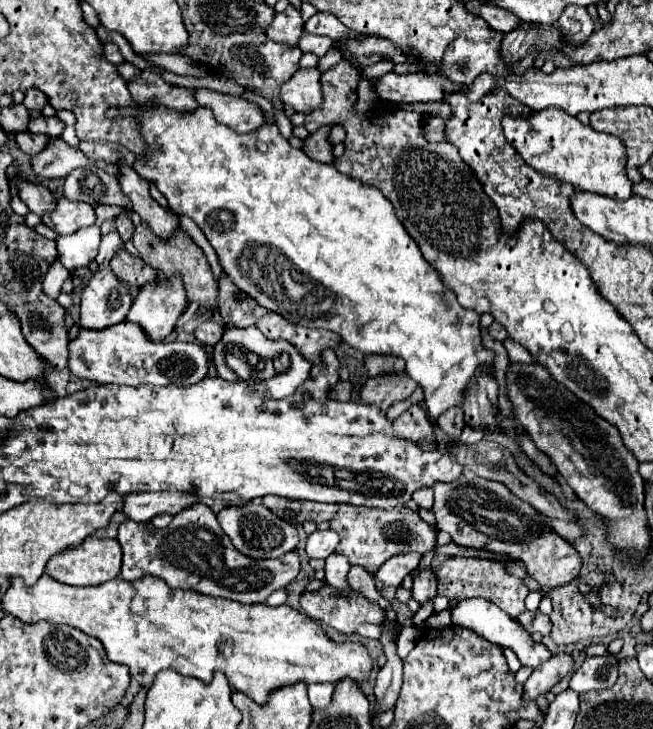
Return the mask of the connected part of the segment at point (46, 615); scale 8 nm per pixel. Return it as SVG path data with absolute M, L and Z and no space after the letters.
M43 574L33 586L25 586L23 580L19 580L19 578L11 578L11 584L9 584L9 586L11 586L11 588L1 594L1 604L3 604L3 612L5 612L5 614L11 614L11 616L23 620L25 624L35 624L35 622L39 622L39 620L47 620L47 622L55 622L55 624L69 624L69 626L73 626L73 628L77 628L77 630L81 630L81 632L85 632L85 634L89 634L89 636L93 636L93 638L97 638L97 640L105 646L107 656L109 656L113 662L125 664L125 666L129 668L131 676L133 676L141 686L145 686L145 688L149 688L151 682L153 682L153 678L155 678L155 674L161 672L161 670L165 670L165 668L173 668L173 670L177 670L177 672L183 674L183 676L199 678L199 680L205 682L205 684L211 682L213 670L221 670L221 672L227 676L229 686L231 686L233 690L241 690L241 692L245 692L247 696L251 696L255 702L261 704L263 700L267 700L267 696L269 696L271 690L283 688L283 686L287 686L287 684L291 684L291 682L299 682L299 680L305 682L305 684L311 684L311 682L331 682L331 684L337 684L343 676L349 676L349 678L353 678L355 682L361 682L363 678L367 678L367 674L371 672L371 666L373 666L373 660L369 658L367 648L365 648L363 644L359 644L359 642L333 642L333 640L329 640L329 638L325 636L325 632L319 628L319 624L315 624L311 618L303 616L301 612L293 610L293 608L287 606L287 604L281 604L281 606L275 606L275 608L271 608L271 606L267 606L267 604L247 606L247 604L239 604L239 602L225 600L225 598L211 598L211 596L205 596L205 594L197 594L197 592L193 592L193 590L175 590L175 588L169 588L163 580L159 580L159 578L155 578L155 576L143 576L143 580L135 580L135 582L127 582L127 580L123 580L121 576L117 576L115 580L105 582L105 584L101 584L101 586L77 588L77 586L61 584L61 582L53 580L49 574Z

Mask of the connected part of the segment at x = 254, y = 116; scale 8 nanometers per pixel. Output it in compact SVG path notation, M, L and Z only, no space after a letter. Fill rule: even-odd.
M201 88L201 90L195 90L195 98L201 106L207 106L213 110L217 122L233 128L239 134L267 124L267 118L263 116L261 108L253 102L243 102L243 98L239 96Z

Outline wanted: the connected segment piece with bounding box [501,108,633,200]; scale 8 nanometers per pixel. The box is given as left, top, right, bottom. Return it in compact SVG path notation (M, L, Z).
M547 108L547 110L537 110L531 112L527 118L517 116L511 118L509 114L503 116L503 134L507 138L507 142L523 156L523 160L527 160L527 164L531 164L535 170L547 174L547 176L555 176L557 180L569 182L573 188L577 190L589 190L595 194L603 194L615 200L627 200L631 196L631 188L633 184L627 180L627 174L623 172L625 168L625 154L623 154L623 142L615 140L615 136L607 136L601 132L595 132L591 126L581 124L575 116L563 112L561 108Z

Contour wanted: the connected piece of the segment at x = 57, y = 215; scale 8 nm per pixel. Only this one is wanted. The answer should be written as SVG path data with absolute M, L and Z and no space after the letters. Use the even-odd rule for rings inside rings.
M55 198L55 208L47 214L47 220L51 220L51 226L57 234L73 232L83 226L95 224L95 210L89 204L73 202L63 198Z

